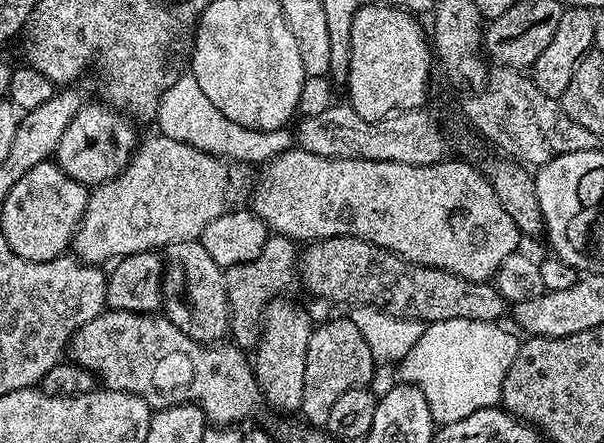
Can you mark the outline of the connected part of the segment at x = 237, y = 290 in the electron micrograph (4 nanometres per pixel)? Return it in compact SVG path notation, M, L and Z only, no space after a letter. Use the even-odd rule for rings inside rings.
M268 235L265 250L253 258L253 262L241 262L226 269L223 274L225 294L229 302L229 336L238 347L251 350L258 345L263 314L268 304L276 299L278 292L283 292L297 276L297 244L288 236Z

